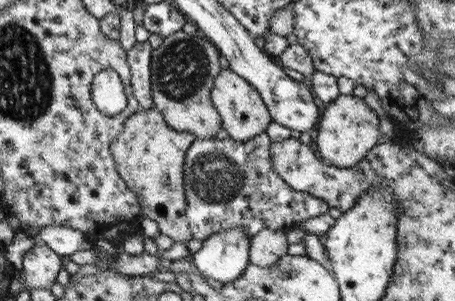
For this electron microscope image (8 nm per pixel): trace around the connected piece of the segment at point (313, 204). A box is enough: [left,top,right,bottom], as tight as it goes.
[183,132,328,242]

